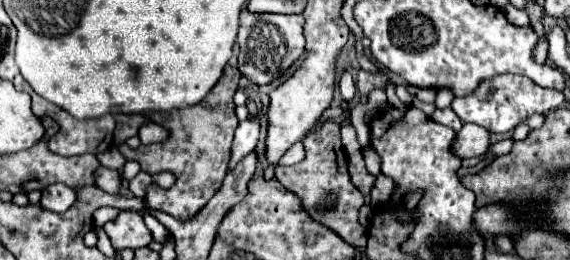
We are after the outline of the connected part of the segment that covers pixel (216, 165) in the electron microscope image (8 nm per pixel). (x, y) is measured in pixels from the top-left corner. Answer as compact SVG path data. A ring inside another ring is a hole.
M235 45L221 79L209 91L205 101L185 109L173 109L169 113L147 113L147 117L151 117L155 123L169 129L171 137L165 143L141 145L139 149L131 149L129 145L119 147L121 155L125 159L139 161L143 171L151 175L171 171L177 179L175 185L169 189L161 189L157 183L151 183L145 193L147 209L165 211L176 219L189 219L193 217L193 213L197 213L197 209L206 205L221 187L230 160L233 133L237 129L237 117L233 113L235 111L233 95L241 79L241 73L237 69L237 55L239 47Z

